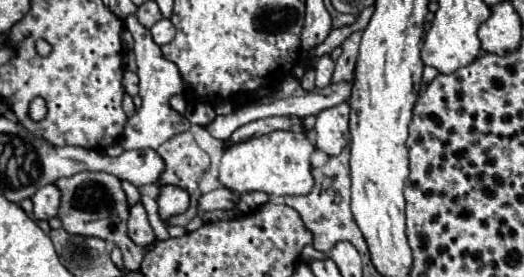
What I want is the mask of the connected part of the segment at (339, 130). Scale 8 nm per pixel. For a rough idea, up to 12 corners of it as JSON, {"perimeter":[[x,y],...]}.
{"perimeter":[[349,103],[317,115],[315,147],[339,155],[349,143]]}

